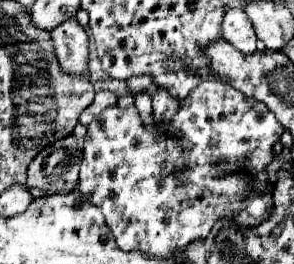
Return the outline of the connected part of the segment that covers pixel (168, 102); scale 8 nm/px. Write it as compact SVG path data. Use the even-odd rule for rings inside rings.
M158 89L152 97L152 107L154 107L154 121L158 125L162 125L162 121L170 121L170 117L174 117L174 113L178 111L178 101L164 89Z

